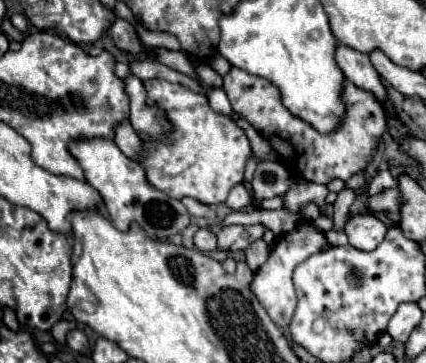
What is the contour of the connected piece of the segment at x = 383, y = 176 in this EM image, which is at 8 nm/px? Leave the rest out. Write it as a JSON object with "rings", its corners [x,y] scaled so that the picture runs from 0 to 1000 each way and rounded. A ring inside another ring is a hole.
{"rings":[[[890,471],[890,477],[871,493],[862,532],[866,532],[866,537],[885,537],[885,532],[913,521],[913,515],[932,515],[932,493],[923,493],[923,482],[918,482],[913,471]]]}

